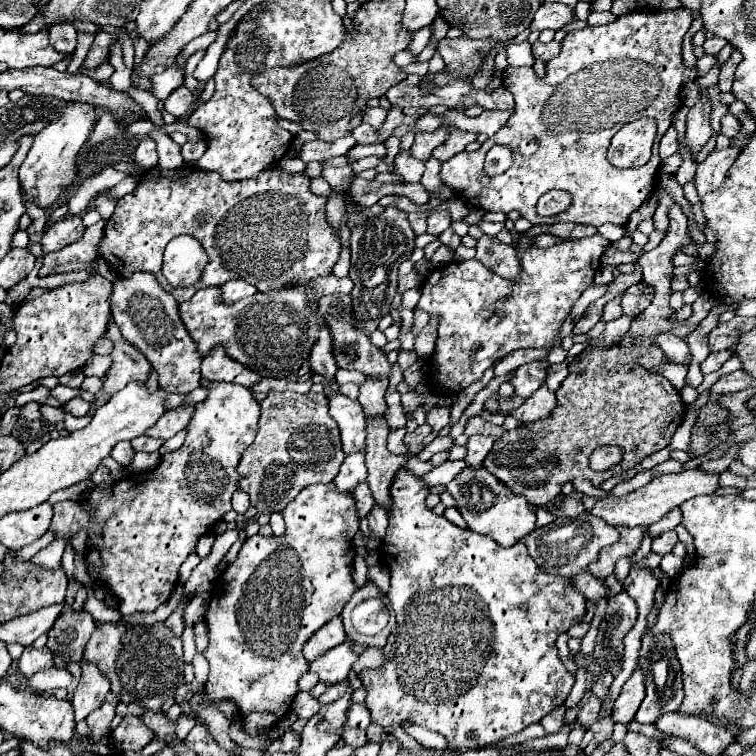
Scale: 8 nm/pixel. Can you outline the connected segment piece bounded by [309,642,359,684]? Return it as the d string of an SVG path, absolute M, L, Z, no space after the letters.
M343 642L335 648L331 648L327 654L319 656L319 660L311 662L309 670L319 674L321 682L325 684L335 684L341 682L349 676L349 672L353 670L353 664L357 662L359 654L353 652L351 642Z

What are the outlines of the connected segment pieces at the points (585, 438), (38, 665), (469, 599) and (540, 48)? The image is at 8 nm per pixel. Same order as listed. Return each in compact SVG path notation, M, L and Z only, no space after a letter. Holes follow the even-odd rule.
M675 204L669 210L667 238L655 250L639 256L643 282L655 288L653 302L633 318L631 328L619 344L597 348L595 338L579 354L577 362L569 364L569 374L559 386L559 404L551 416L507 430L503 438L493 444L483 466L515 494L525 496L531 506L553 500L559 496L563 484L573 482L575 478L587 478L595 488L599 488L599 484L607 478L633 468L647 456L665 448L675 430L683 424L685 404L679 392L667 378L643 368L639 358L649 352L649 346L659 346L655 342L657 336L683 326L681 320L673 320L675 310L671 310L669 298L675 270L673 256L689 244L687 216L681 206ZM601 446L619 446L623 450L623 460L615 468L607 468L607 472L595 472L589 466L591 452Z
M27 646L23 650L23 656L19 658L19 670L27 678L31 678L35 672L39 672L43 668L53 668L53 652L46 646L40 649Z
M401 468L393 480L391 486L391 496L393 496L393 506L389 512L389 528L387 528L387 538L381 546L381 562L389 566L391 570L391 588L387 592L387 598L391 602L391 608L395 610L397 616L397 624L391 630L391 636L387 640L387 646L383 648L385 656L387 656L387 664L381 670L365 670L363 672L363 686L369 688L367 698L365 698L365 706L371 710L371 720L383 728L387 728L387 732L391 730L393 724L403 724L405 720L419 724L419 726L427 726L433 732L439 732L447 738L449 748L481 748L483 744L491 744L497 742L509 734L515 734L519 730L523 730L525 726L539 722L545 714L549 714L551 710L555 710L557 706L561 706L567 698L567 694L571 692L573 684L575 684L575 674L571 674L565 664L559 660L557 654L557 646L555 640L559 634L567 632L571 626L583 622L585 618L585 598L571 588L567 582L567 578L561 576L551 576L545 574L541 568L537 568L535 560L529 556L525 542L513 544L511 548L503 548L499 544L495 544L495 540L491 540L491 536L479 536L477 532L471 530L461 530L455 524L451 524L447 518L433 514L427 506L425 506L425 496L429 494L429 488L425 486L425 482L417 476L411 476L405 468Z
M535 42L533 44L533 56L537 56L537 58L541 58L541 60L551 60L553 56L557 56L559 54L559 42L549 42L549 44L543 44L543 42Z

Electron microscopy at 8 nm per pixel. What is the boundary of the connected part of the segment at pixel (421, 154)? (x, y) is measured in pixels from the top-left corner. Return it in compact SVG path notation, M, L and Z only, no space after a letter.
M437 128L433 134L423 134L423 132L419 132L419 134L415 134L415 142L413 142L413 146L411 146L411 154L413 154L415 158L419 158L419 160L425 162L425 160L431 156L431 150L433 150L435 146L443 144L445 138L447 138L447 132L445 132L443 128Z

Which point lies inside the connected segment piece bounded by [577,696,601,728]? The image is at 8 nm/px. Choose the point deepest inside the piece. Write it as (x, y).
(589, 712)

